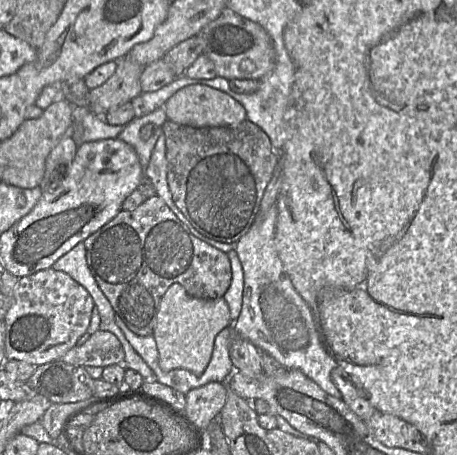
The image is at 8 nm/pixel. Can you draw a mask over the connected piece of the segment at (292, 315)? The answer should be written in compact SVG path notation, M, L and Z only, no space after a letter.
M275 202L265 213L258 212L249 231L234 244L243 268L244 290L242 309L233 324L233 335L250 341L286 369L300 370L327 394L341 398L331 379L331 372L338 363L327 352L311 309L295 290L279 258L275 244L277 216Z

